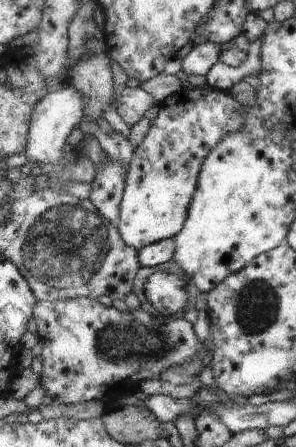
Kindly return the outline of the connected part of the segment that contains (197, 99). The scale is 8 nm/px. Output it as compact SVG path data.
M187 86L182 91L170 95L160 104L158 115L150 121L150 130L144 141L134 149L131 163L127 166L125 189L121 198L119 219L116 228L128 245L139 251L145 246L173 239L186 222L199 174L204 159L210 151L223 140L238 134L245 125L243 105L230 91L203 87Z

